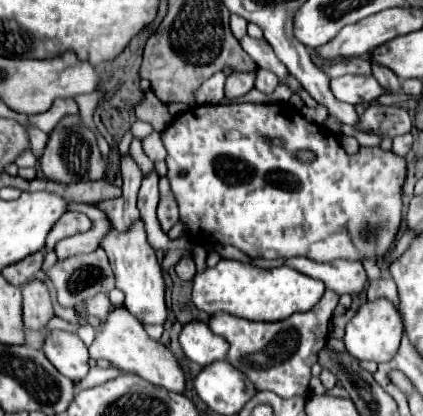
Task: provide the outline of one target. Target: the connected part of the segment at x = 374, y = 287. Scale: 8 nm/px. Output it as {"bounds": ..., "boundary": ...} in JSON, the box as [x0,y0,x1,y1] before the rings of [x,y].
{"bounds":[367,277,399,311],"boundary":[[[385,277],[385,279],[379,279],[379,281],[369,281],[369,287],[367,287],[367,299],[369,301],[375,301],[375,299],[387,299],[395,305],[395,309],[399,311],[399,297],[397,297],[397,287],[393,283],[391,277]]]}

